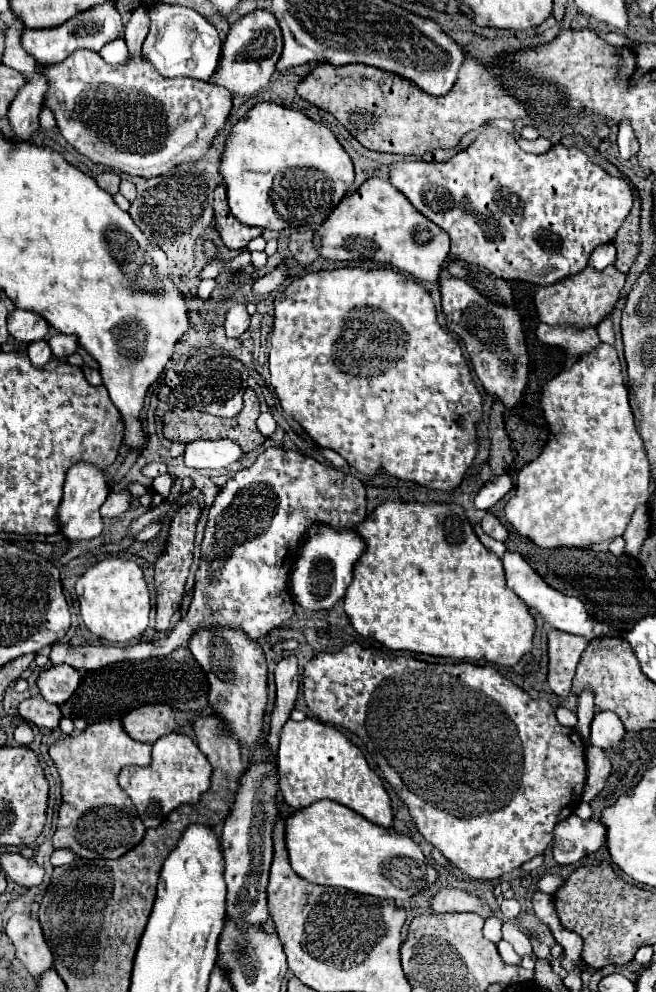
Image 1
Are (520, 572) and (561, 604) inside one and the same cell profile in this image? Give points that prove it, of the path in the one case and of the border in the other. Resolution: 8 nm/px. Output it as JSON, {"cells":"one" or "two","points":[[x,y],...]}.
{"cells":"one","points":[[536,590]]}

